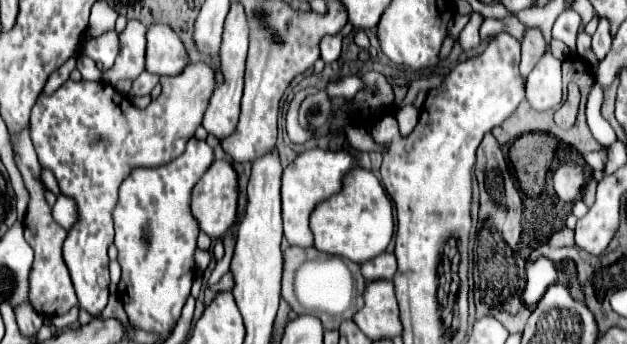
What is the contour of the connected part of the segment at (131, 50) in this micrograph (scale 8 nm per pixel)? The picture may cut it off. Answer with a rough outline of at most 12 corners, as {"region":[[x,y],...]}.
{"region":[[128,20],[118,34],[120,54],[104,72],[106,84],[144,72],[144,30]]}

